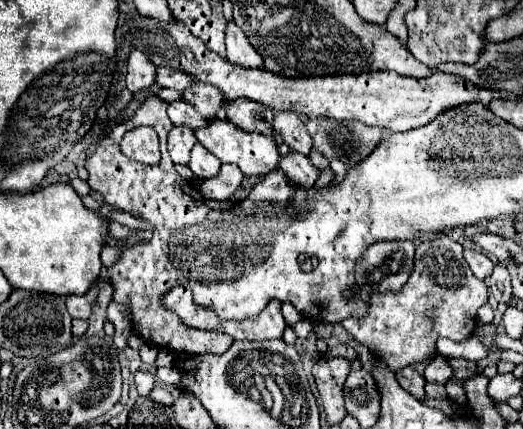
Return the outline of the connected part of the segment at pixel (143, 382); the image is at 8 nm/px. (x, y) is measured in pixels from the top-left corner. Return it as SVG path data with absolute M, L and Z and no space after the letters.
M142 369L136 371L134 373L134 385L136 385L138 393L142 397L146 397L152 391L152 387L154 387L154 373L152 371L142 371Z

